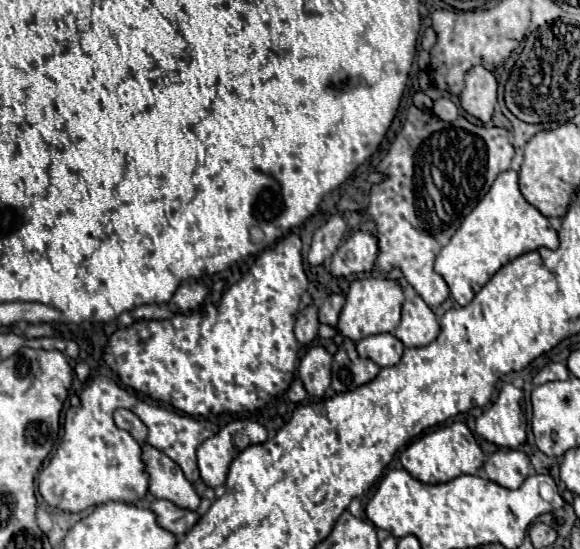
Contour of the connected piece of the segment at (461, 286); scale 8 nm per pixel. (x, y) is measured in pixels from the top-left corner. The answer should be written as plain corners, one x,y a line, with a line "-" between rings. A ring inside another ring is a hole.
510,169
496,177
484,199
462,221
450,243
438,253
434,271
444,277
450,287
450,295
458,301
458,305
468,305
474,299
474,293
478,293
498,269
540,247
556,249
558,235
550,227
550,221
522,197
518,189
518,173

